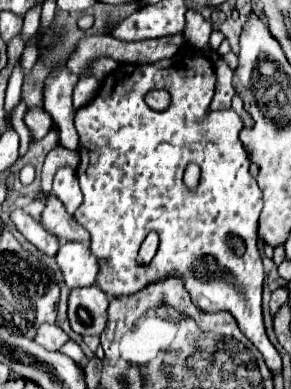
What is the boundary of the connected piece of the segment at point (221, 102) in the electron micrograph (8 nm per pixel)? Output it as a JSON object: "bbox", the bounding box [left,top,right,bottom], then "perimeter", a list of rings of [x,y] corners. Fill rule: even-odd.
{"bbox":[210,60,235,110],"perimeter":[[[224,60],[216,62],[216,89],[215,95],[210,104],[210,110],[229,109],[231,107],[232,98],[235,94],[233,86],[234,70]]]}

